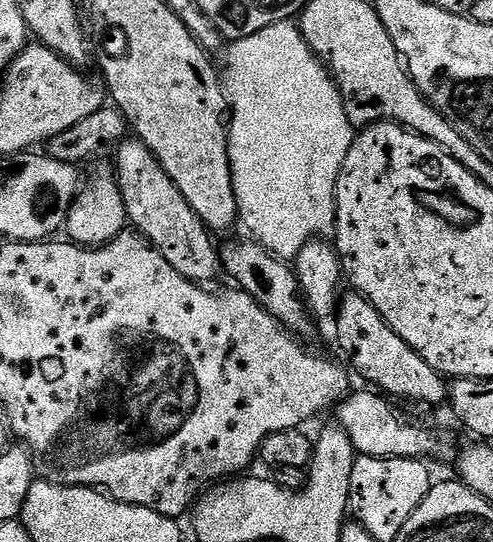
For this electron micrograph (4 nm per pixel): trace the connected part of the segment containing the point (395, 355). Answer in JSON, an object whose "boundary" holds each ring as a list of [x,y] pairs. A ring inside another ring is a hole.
{"boundary":[[[357,291],[349,292],[341,294],[336,322],[338,321],[338,345],[354,360],[355,370],[353,369],[353,372],[355,374],[358,372],[364,380],[374,384],[371,386],[375,390],[381,391],[391,398],[403,397],[406,401],[419,401],[422,405],[438,405],[441,401],[443,404],[448,397],[448,385],[442,374],[437,373],[432,367],[428,367],[428,363],[424,363],[424,359],[420,359],[420,355],[416,355],[416,351],[412,351],[412,347],[408,347],[408,343],[404,343],[404,339],[400,339],[400,335],[396,335],[396,331],[392,331],[388,327],[388,323],[380,315],[380,311],[376,311],[376,307],[369,299]]]}

